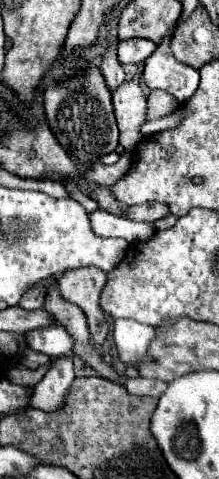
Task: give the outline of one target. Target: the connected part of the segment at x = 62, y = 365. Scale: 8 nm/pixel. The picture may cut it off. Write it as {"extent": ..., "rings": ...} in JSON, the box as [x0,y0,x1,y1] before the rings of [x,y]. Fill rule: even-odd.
{"extent":[32,359,74,411],"rings":[[[56,359],[44,379],[34,387],[32,407],[42,411],[56,411],[60,405],[64,407],[64,399],[74,381],[74,367],[70,359]]]}

